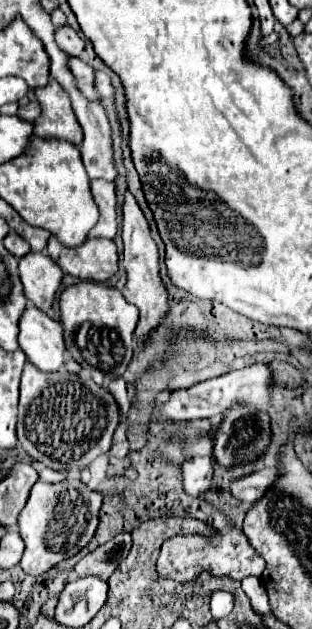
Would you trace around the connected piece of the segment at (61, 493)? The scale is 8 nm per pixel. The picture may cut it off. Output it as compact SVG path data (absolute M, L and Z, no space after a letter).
M69 477L61 483L37 481L19 517L19 533L25 541L25 555L19 563L21 569L37 577L55 567L57 563L79 553L97 531L101 505L103 495L97 491L89 491L79 479Z

